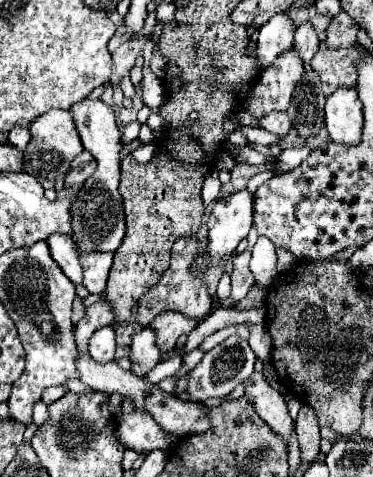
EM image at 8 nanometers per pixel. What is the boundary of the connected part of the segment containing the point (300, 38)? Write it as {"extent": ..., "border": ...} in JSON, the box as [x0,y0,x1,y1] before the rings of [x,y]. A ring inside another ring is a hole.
{"extent":[295,21,319,63],"border":[[[307,21],[307,23],[303,23],[297,31],[295,31],[295,47],[297,47],[297,51],[299,51],[299,55],[303,57],[303,61],[305,63],[309,63],[311,61],[311,57],[317,53],[317,49],[319,49],[319,37],[317,37],[317,31],[315,31],[315,27],[311,25],[311,21]]]}

